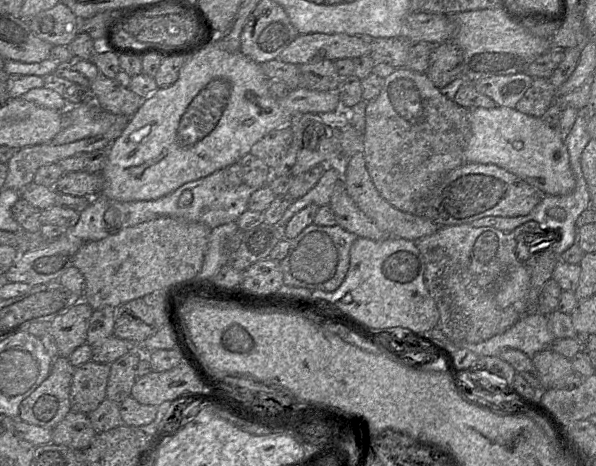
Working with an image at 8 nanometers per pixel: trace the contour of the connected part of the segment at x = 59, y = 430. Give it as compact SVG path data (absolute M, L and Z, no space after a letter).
M70 411L65 418L52 429L52 441L78 450L85 450L97 434L88 414Z

